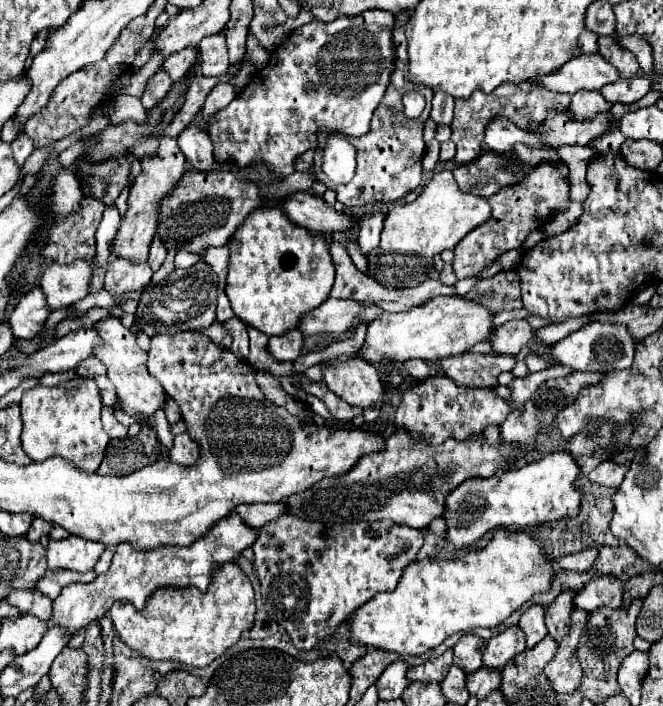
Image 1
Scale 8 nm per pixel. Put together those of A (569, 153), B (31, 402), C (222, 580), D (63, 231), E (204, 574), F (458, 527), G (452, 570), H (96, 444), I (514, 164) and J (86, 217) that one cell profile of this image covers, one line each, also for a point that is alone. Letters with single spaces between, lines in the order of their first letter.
A
B H
C
D J
E
F
G
I

